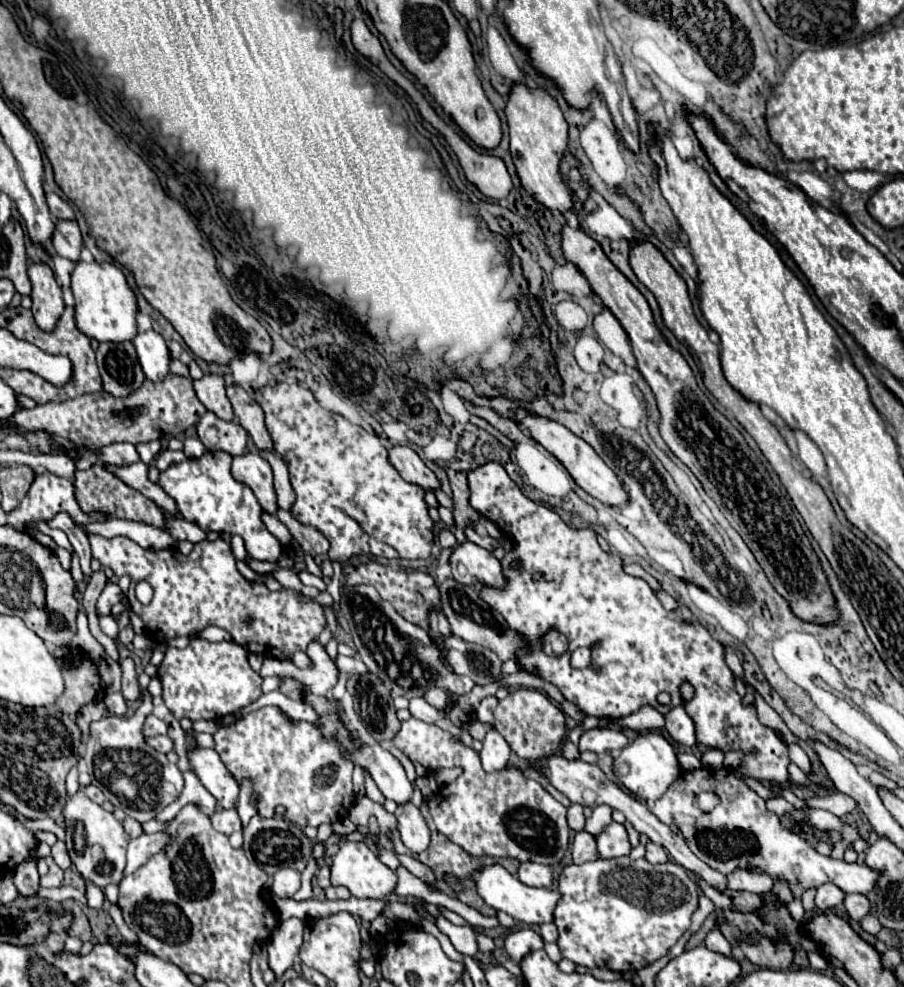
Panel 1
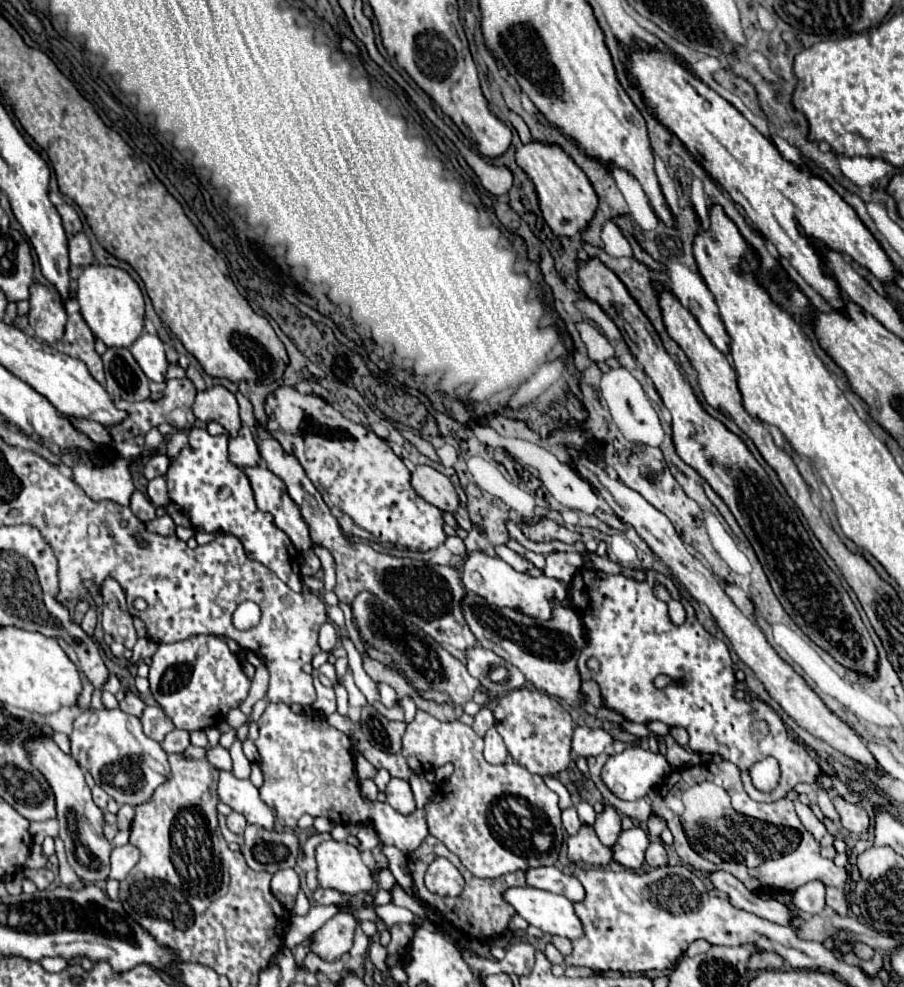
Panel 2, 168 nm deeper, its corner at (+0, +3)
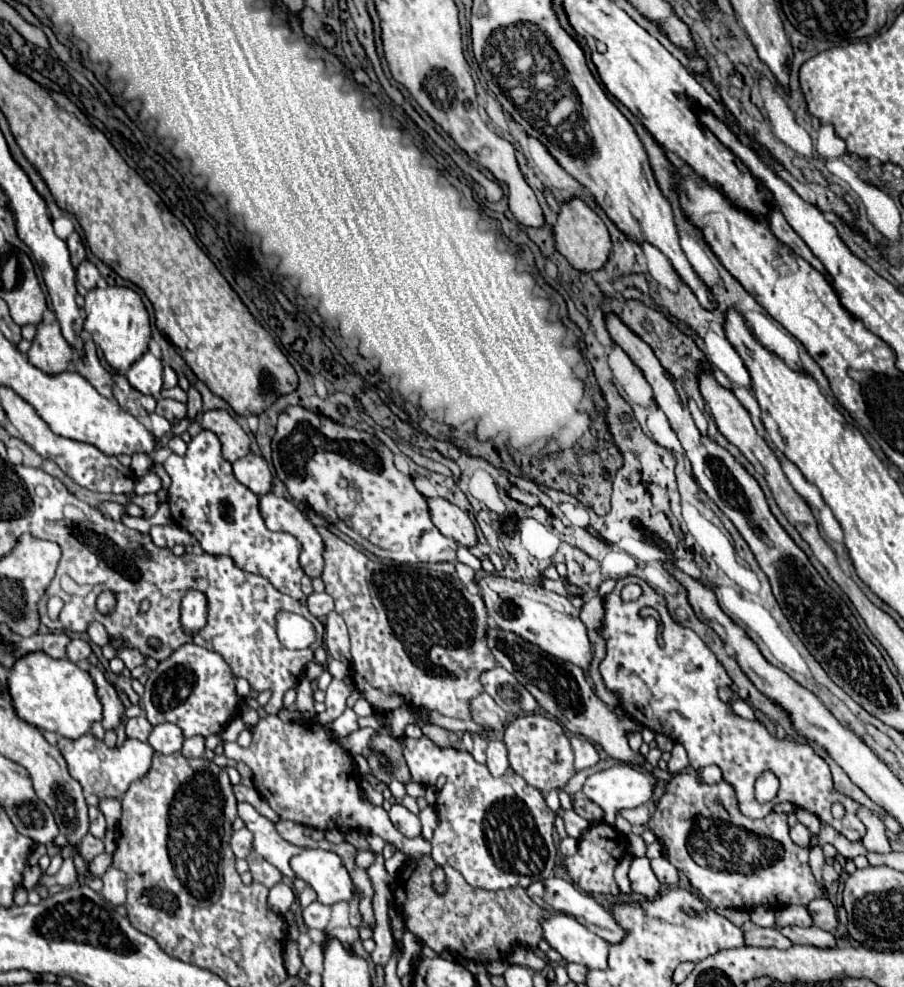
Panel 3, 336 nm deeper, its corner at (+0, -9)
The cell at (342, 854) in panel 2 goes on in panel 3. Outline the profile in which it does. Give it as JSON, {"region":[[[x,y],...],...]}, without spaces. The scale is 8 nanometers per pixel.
{"region":[[[304,849],[290,859],[290,867],[318,893],[318,901],[324,905],[350,901],[354,897],[352,879],[342,859],[332,851]]]}

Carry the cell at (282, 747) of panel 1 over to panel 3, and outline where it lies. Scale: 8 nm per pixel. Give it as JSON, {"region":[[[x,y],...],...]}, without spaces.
{"region":[[[266,715],[252,727],[252,745],[248,749],[242,749],[238,743],[232,743],[232,741],[222,741],[222,747],[224,747],[226,757],[234,761],[242,761],[252,769],[256,791],[268,801],[268,805],[280,815],[280,819],[288,819],[288,821],[294,821],[306,827],[314,827],[314,829],[322,829],[322,831],[326,831],[332,823],[332,829],[340,829],[340,831],[358,829],[362,833],[376,833],[386,843],[396,845],[402,853],[406,853],[412,859],[430,855],[430,843],[424,837],[414,837],[414,839],[404,837],[390,823],[388,813],[382,807],[376,807],[362,797],[360,783],[354,777],[354,761],[350,753],[342,749],[342,745],[336,741],[336,737],[326,727],[318,723],[298,723],[298,721],[284,723],[278,715]]]}

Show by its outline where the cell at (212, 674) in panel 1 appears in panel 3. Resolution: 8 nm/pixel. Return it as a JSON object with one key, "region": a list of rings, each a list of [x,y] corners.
{"region":[[[194,643],[182,645],[166,661],[160,661],[156,671],[150,671],[142,703],[152,725],[174,723],[186,737],[222,733],[226,723],[240,711],[240,697],[234,691],[234,677],[226,661]]]}

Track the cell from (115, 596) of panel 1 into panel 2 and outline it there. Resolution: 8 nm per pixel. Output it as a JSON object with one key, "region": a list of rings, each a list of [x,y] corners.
{"region":[[[90,607],[80,625],[82,625],[82,629],[84,629],[88,635],[92,635],[92,633],[94,633],[94,627],[96,627],[96,621],[98,621],[98,609]]]}

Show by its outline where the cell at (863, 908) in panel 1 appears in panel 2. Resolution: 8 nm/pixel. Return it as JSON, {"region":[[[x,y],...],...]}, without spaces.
{"region":[[[826,887],[826,905],[832,907],[838,915],[846,915],[850,909],[846,891],[842,891],[838,887]]]}

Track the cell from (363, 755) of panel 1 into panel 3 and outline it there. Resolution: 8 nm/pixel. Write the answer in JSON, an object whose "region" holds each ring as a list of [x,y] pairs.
{"region":[[[392,805],[390,809],[390,821],[404,837],[418,837],[420,835],[420,819],[410,813],[404,805]]]}

